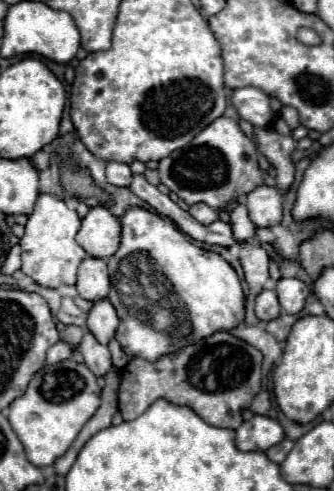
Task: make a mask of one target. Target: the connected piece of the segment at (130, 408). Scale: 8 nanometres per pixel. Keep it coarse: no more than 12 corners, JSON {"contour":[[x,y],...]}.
{"contour":[[215,332],[157,362],[131,358],[119,412],[157,398],[239,428],[263,354]]}

